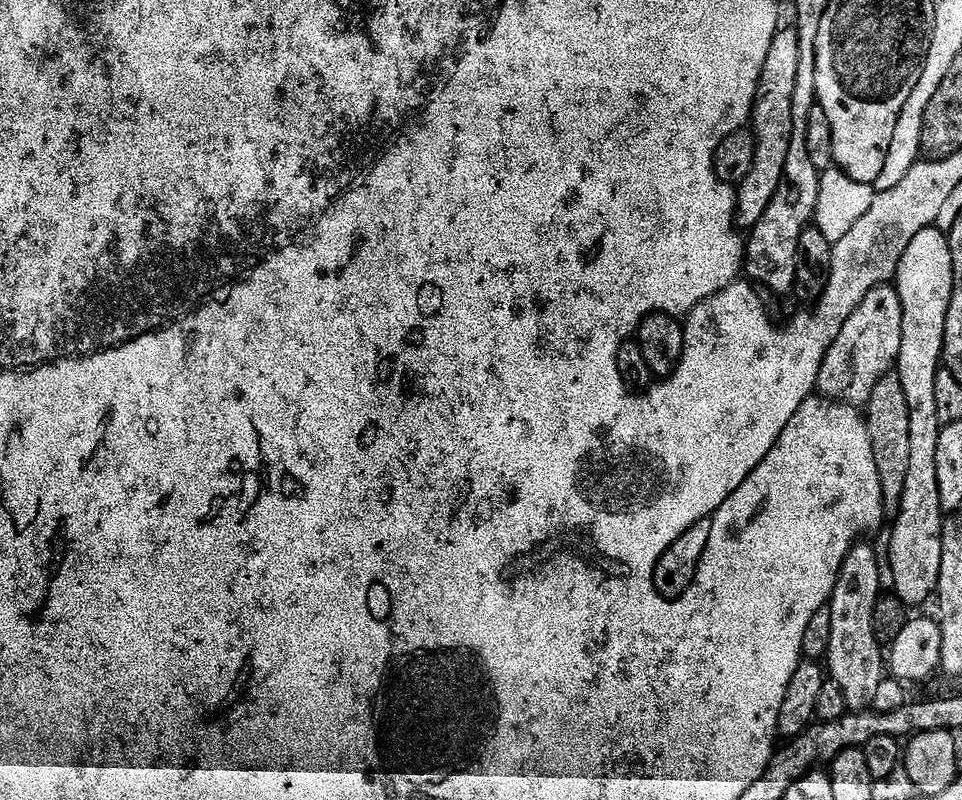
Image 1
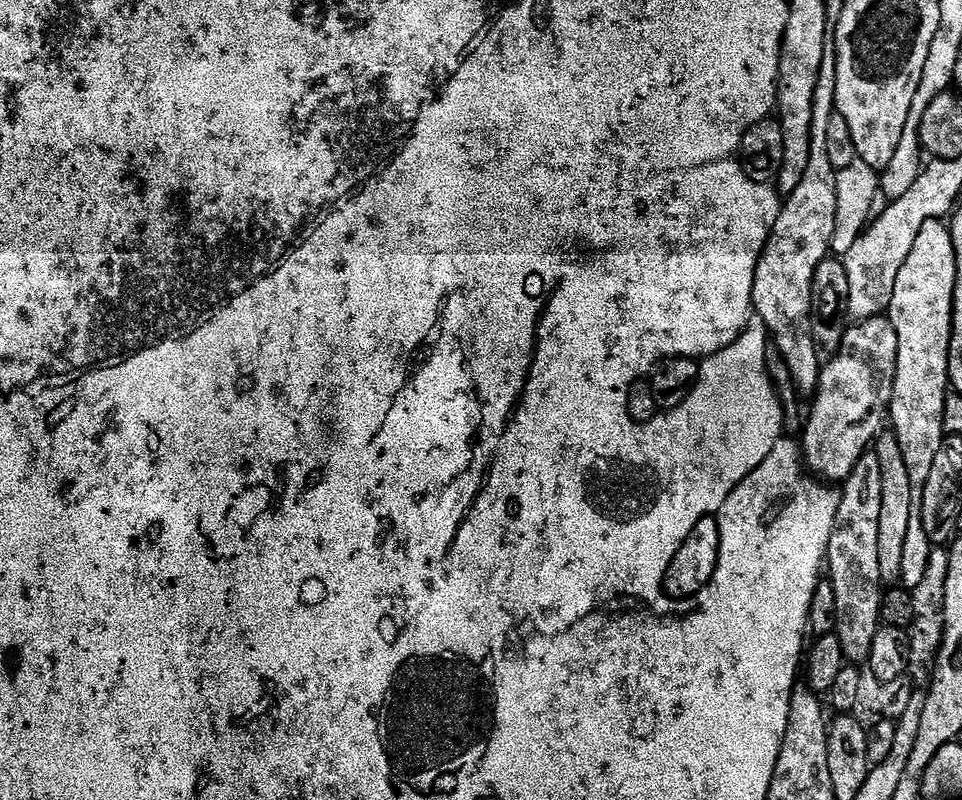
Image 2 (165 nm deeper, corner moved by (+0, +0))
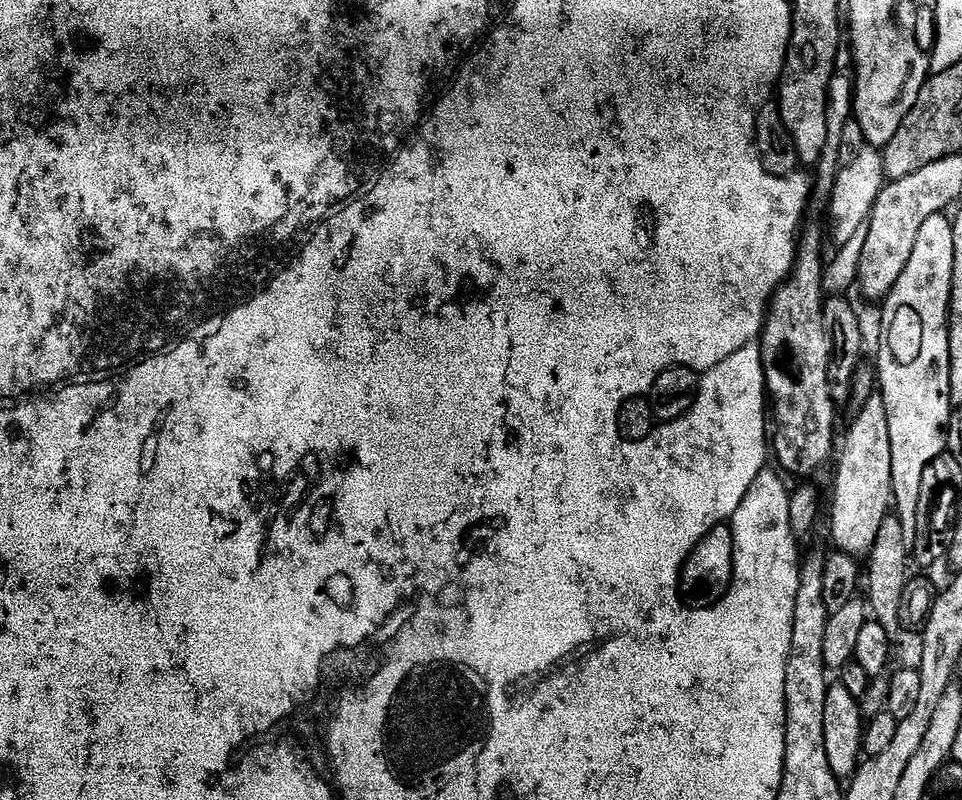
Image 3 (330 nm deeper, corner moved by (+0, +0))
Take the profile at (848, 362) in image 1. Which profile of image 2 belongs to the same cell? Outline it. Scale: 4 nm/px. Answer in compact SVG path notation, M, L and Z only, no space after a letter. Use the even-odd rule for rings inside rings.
M875 316L872 319L861 320L854 325L851 325L843 336L843 342L840 343L839 350L821 367L819 376L819 385L813 393L812 399L814 402L810 410L810 416L806 422L804 428L804 436L800 438L801 453L805 464L805 467L809 470L811 475L818 477L819 479L828 481L832 484L840 484L845 480L848 480L850 474L853 472L854 466L861 460L867 450L871 447L871 444L875 441L876 437L880 434L883 429L882 420L886 418L887 412L889 411L891 400L893 396L893 384L894 378L897 374L897 352L898 352L898 336L894 331L893 324L888 318L883 316Z

